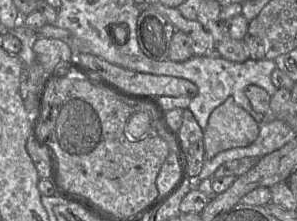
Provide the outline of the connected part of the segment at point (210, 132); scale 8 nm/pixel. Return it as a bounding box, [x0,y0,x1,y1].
[203,98,259,159]

